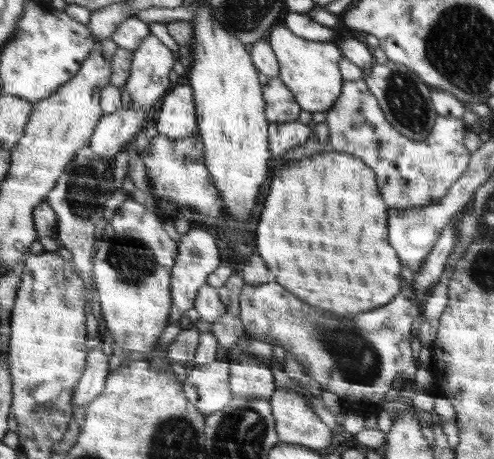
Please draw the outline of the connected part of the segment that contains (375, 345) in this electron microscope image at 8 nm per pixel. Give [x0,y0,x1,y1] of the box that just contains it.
[238,280,419,404]

